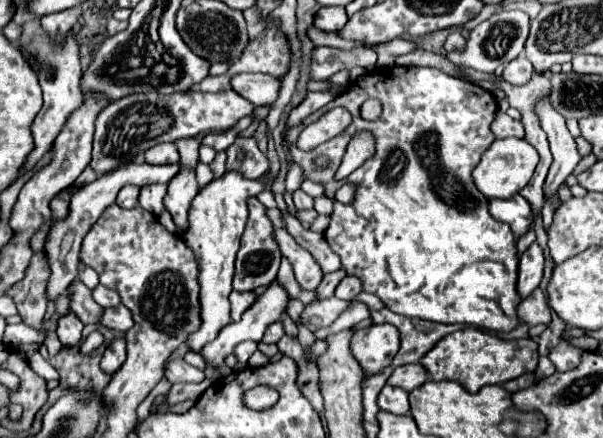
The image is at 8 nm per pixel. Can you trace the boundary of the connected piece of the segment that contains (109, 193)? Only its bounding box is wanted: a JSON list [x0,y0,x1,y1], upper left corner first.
[44,162,178,300]

